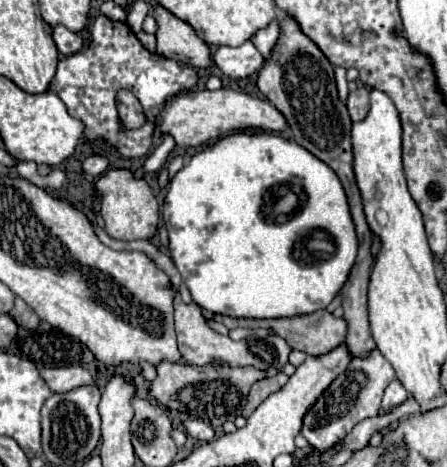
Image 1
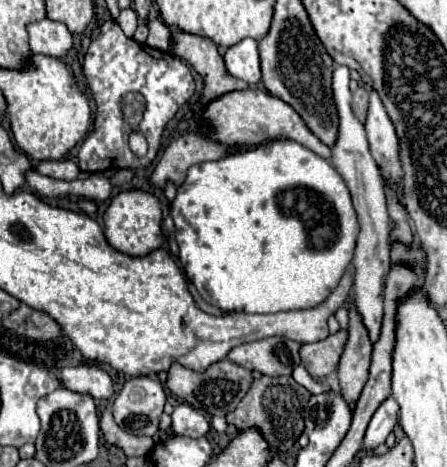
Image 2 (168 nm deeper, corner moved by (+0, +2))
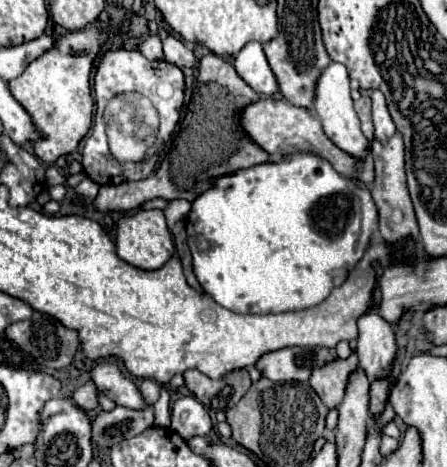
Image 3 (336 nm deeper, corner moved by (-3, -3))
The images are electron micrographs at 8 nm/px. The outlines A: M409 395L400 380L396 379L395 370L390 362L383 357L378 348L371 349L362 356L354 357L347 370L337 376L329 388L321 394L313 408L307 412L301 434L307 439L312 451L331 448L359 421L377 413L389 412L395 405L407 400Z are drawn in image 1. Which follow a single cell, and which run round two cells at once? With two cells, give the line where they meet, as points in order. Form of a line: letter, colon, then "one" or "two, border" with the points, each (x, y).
A: two, border (395, 379), (383, 391), (379, 412)

